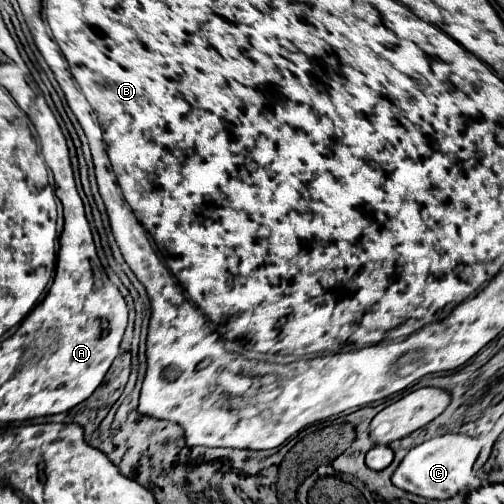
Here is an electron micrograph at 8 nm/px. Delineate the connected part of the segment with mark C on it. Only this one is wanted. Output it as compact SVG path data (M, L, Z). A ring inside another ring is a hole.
M444 434L444 436L432 438L412 448L404 456L400 466L392 474L392 484L410 494L418 494L432 500L448 500L468 486L468 478L480 448L482 448L480 438L470 438L464 434Z

